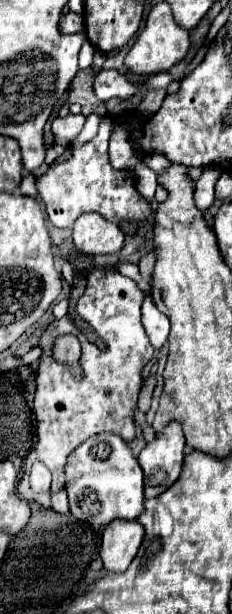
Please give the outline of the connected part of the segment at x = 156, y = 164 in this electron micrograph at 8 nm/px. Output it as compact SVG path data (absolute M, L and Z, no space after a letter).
M145 153L145 159L143 159L143 161L145 161L155 173L167 167L167 159L165 159L163 155L159 155L159 153Z

